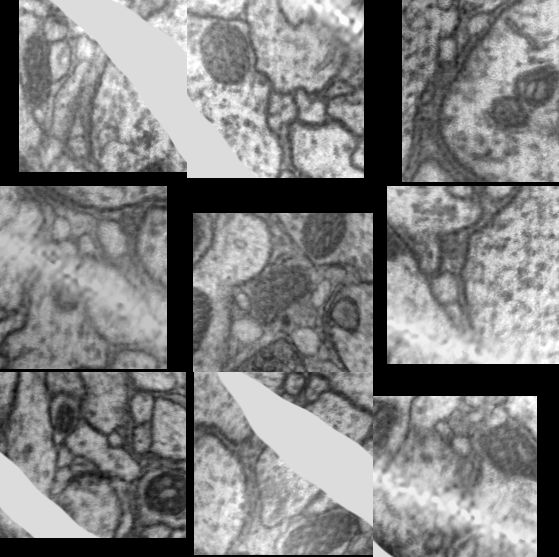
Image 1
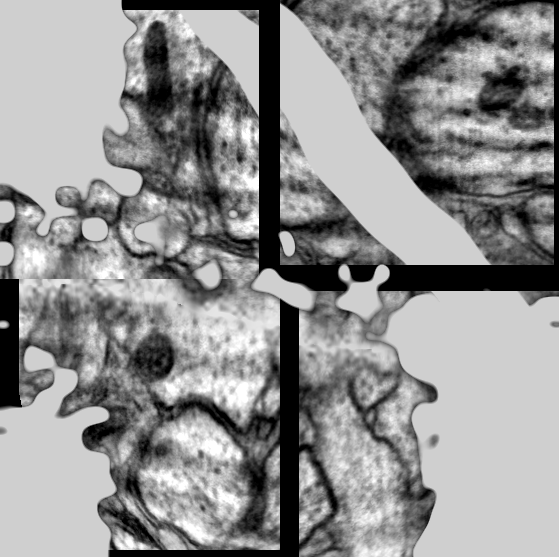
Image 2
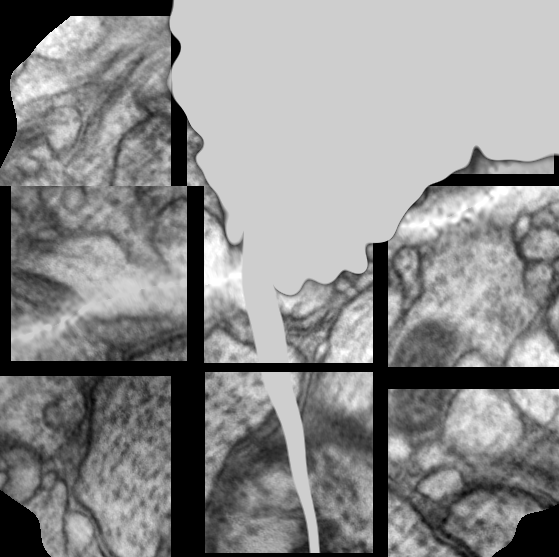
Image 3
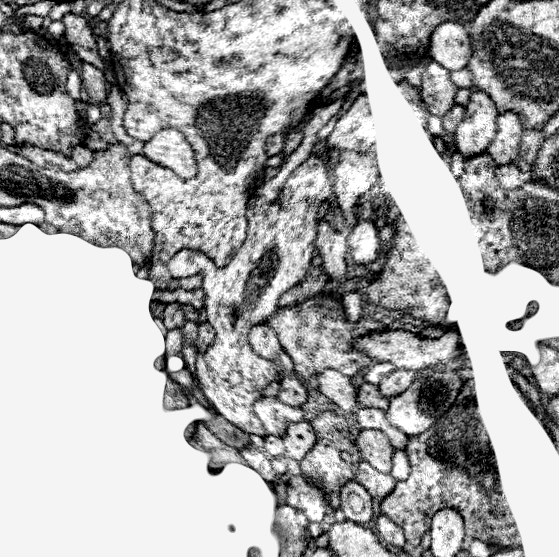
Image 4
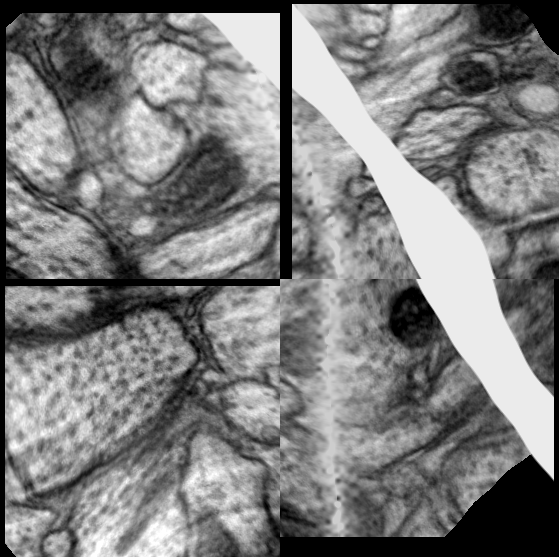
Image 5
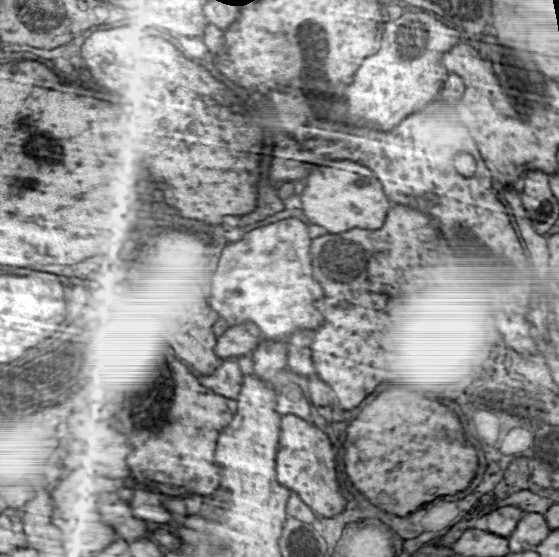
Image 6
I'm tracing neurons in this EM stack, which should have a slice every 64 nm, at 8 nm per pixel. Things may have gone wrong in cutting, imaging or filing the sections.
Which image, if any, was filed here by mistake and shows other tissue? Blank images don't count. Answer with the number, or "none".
4

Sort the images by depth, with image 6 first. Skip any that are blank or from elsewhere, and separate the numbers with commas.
6, 2, 5, 3, 1

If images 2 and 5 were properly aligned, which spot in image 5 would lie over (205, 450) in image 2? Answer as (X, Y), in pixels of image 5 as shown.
(502, 182)

